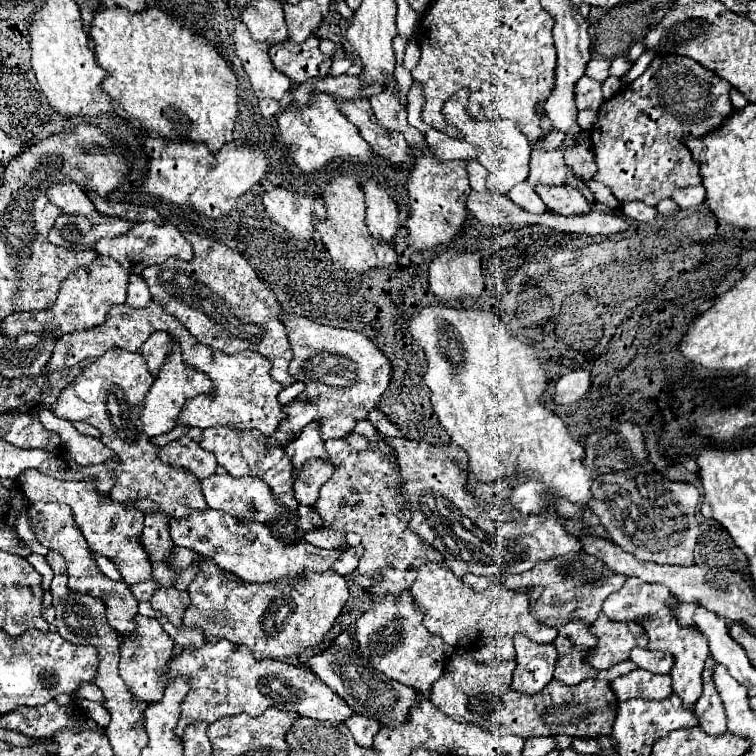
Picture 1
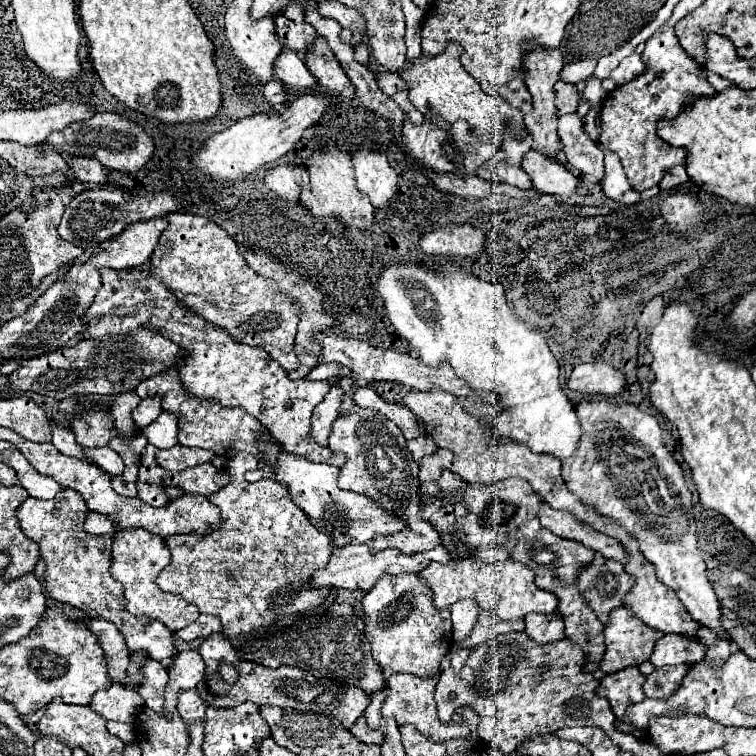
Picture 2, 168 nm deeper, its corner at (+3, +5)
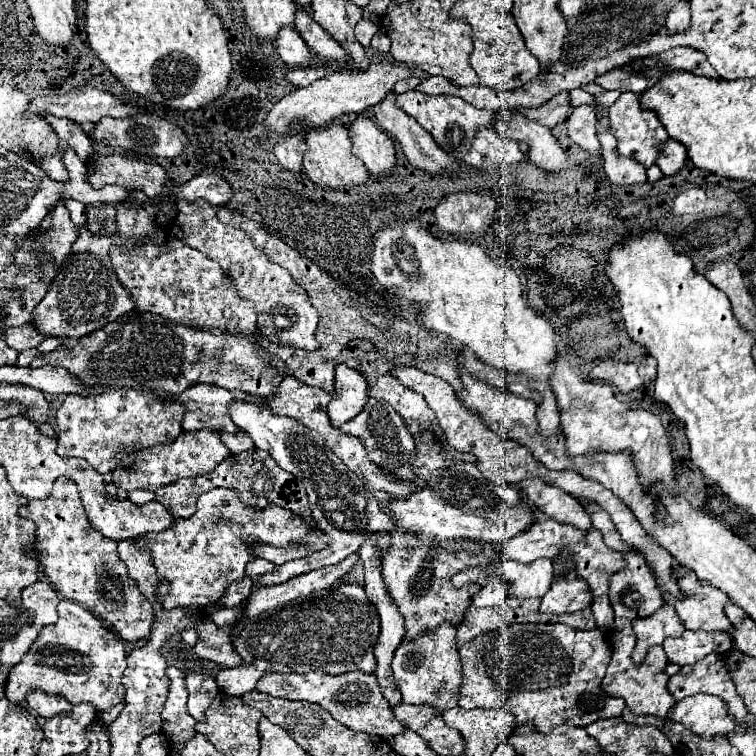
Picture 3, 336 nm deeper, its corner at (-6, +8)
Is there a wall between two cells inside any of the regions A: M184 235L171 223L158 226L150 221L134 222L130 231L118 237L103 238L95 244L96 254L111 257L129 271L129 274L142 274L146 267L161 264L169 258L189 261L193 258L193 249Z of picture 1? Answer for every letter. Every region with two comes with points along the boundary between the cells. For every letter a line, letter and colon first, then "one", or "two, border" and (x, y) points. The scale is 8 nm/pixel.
A: one

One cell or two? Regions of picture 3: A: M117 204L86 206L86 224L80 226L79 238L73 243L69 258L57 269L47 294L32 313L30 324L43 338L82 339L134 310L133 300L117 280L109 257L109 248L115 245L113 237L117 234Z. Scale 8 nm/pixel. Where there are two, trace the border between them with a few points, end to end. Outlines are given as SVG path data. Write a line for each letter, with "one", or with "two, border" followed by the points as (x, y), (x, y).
A: two, border (84, 225), (90, 234), (99, 236), (110, 235), (112, 237)

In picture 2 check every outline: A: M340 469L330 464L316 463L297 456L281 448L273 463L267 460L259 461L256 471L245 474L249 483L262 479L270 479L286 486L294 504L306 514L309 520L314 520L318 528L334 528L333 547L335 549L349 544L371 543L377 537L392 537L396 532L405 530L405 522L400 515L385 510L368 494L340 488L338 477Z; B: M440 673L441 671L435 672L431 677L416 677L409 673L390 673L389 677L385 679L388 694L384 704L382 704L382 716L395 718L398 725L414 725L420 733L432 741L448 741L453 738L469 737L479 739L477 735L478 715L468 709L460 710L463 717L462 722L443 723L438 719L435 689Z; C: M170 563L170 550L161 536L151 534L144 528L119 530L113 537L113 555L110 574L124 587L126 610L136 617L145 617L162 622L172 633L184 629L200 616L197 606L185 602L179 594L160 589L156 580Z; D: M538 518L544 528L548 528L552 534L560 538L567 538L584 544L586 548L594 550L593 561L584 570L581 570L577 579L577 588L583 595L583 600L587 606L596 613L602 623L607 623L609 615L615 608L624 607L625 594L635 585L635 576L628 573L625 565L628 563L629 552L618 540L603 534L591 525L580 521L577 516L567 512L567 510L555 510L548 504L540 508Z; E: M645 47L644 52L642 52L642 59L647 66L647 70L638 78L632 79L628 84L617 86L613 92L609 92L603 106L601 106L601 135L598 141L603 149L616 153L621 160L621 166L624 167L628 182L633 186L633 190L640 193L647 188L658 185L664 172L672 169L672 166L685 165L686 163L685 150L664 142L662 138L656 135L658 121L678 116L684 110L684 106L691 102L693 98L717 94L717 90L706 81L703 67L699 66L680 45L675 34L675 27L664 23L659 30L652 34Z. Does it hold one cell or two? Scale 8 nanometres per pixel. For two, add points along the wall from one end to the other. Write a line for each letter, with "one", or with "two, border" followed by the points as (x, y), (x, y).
A: one
B: one
C: one
D: two, border (595, 553), (599, 552), (605, 557), (616, 559), (624, 565)
E: one

